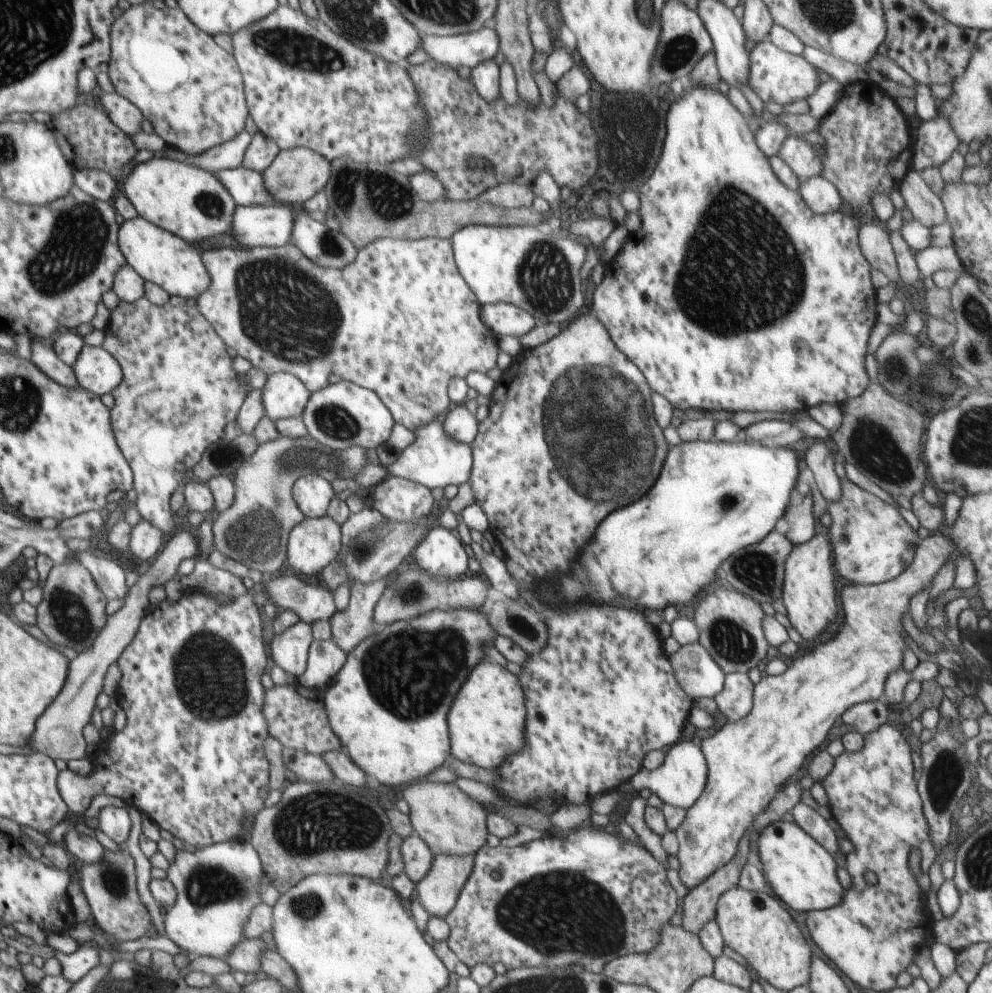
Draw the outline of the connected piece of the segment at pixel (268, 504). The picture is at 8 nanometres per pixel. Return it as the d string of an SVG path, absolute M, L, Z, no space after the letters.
M278 436L261 444L232 478L234 502L213 521L215 546L235 561L262 574L271 574L272 578L282 566L286 566L289 533L305 517L291 492L296 479L310 474L330 478L328 471L335 472L336 478L346 480L350 486L354 484L348 476L352 472L350 462L344 460L340 449L326 448L310 436L301 439Z

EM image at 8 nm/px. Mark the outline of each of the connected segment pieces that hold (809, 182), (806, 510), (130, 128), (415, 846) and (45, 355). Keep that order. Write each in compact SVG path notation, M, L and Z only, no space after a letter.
M820 175L801 181L798 192L814 214L823 215L844 210L837 188Z
M806 497L801 505L789 505L785 515L785 520L789 524L789 530L785 537L794 545L808 542L814 535L816 526L813 513L813 502Z
M116 91L112 93L99 92L103 110L108 118L126 135L135 135L138 131L142 131L142 121L144 115L142 111L134 106L127 98L119 95Z
M417 834L406 837L401 844L406 874L414 883L421 881L431 869L435 855Z
M53 337L34 339L31 342L31 361L56 382L67 387L78 387L73 367L63 362L53 344Z

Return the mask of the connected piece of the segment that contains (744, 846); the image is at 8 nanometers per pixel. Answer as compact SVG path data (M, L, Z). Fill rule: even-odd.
M750 832L746 833L739 842L738 850L730 862L719 866L705 881L698 883L684 897L683 927L698 934L708 921L716 916L718 899L727 890L738 887L740 871L750 856Z

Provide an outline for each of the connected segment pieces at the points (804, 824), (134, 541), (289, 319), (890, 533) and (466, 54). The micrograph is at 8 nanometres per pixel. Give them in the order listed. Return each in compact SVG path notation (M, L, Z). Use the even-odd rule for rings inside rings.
M801 801L796 804L792 812L794 822L809 834L832 858L835 858L837 866L845 864L845 856L840 851L838 840L830 824L823 819L812 807Z
M140 519L140 522L131 526L129 550L136 558L140 558L145 566L154 560L163 549L162 546L164 546L164 533L148 520Z
M384 237L368 243L361 248L355 260L341 269L333 269L314 264L306 258L300 249L292 242L281 247L238 247L220 248L201 252L202 258L210 270L211 285L200 297L196 299L197 309L211 323L220 338L226 341L230 348L237 350L237 354L248 359L251 364L264 371L267 376L286 371L297 376L311 392L326 388L340 381L350 381L354 384L373 390L378 398L392 413L395 424L399 424L411 430L413 433L420 427L434 419L443 418L444 414L452 407L448 396L448 385L453 378L465 379L472 372L486 374L492 368L496 368L496 358L499 353L497 337L480 318L481 305L472 289L466 284L458 270L451 239L425 238L404 239L402 237L391 239Z
M848 477L841 478L841 494L838 500L828 502L832 524L830 542L834 551L834 570L837 575L859 585L875 585L896 578L908 568L915 557L915 550L920 544L917 530L902 517L894 503L889 499L881 499L862 487L854 484Z
M482 28L456 35L421 36L422 48L430 58L439 63L459 67L474 68L477 64L490 60L499 51L499 36L494 28Z

